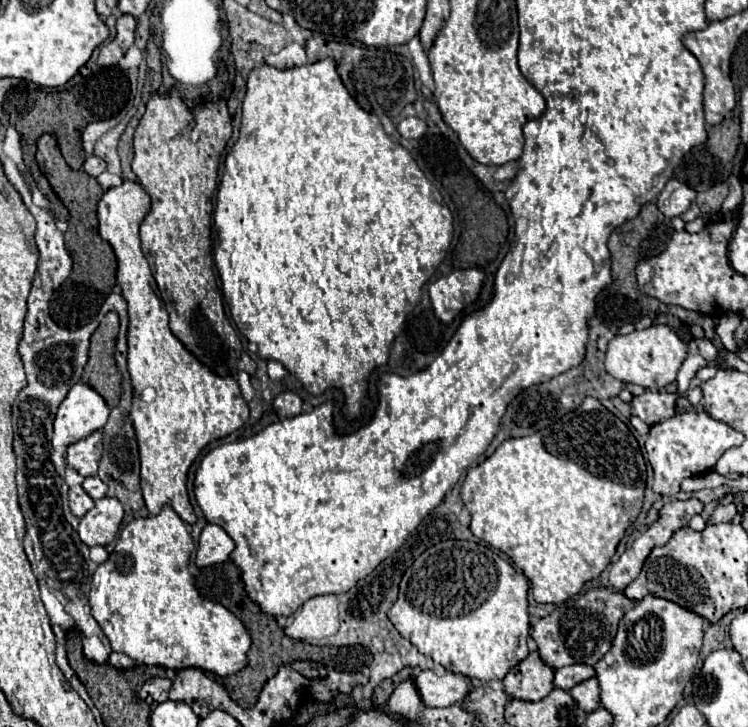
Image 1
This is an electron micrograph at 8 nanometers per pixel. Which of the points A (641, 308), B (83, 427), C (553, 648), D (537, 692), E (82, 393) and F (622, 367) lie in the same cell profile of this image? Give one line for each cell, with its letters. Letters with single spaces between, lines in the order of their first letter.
A
B E
C
D
F

